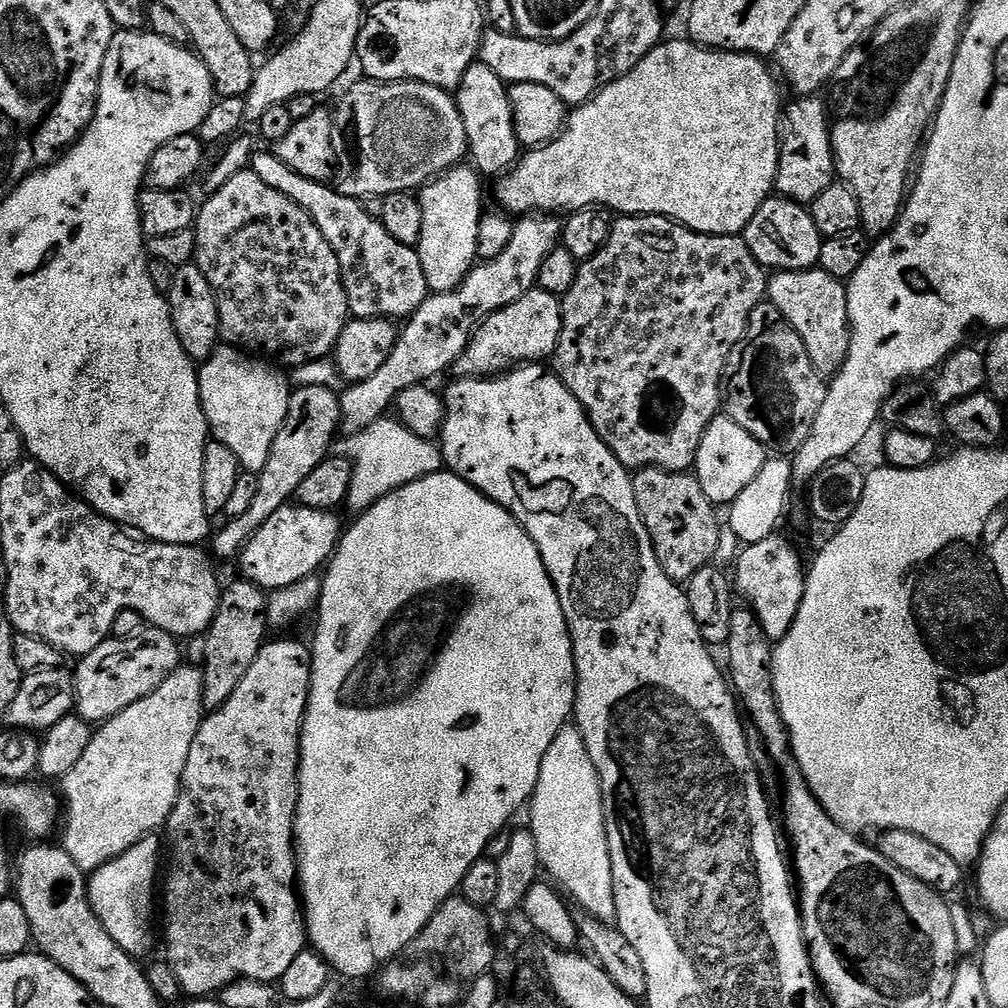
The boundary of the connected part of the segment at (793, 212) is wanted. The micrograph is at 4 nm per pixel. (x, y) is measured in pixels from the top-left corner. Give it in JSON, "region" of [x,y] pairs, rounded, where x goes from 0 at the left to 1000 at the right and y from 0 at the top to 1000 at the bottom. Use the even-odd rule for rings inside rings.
{"region":[[[773,192],[767,193],[752,208],[752,212],[744,216],[736,233],[751,260],[759,268],[770,270],[791,270],[811,265],[818,239],[812,224],[808,224],[805,209],[799,203],[791,202],[789,198],[779,198]]]}

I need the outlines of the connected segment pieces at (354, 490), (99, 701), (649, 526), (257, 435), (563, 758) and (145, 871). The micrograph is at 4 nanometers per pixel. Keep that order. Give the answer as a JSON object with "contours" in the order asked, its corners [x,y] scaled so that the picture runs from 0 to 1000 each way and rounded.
{"contours":[[[[382,415],[363,423],[344,438],[343,451],[349,457],[351,474],[347,478],[347,490],[343,504],[349,510],[364,508],[380,492],[393,488],[407,478],[415,478],[441,463],[440,450],[436,439],[415,435],[401,421],[392,415]]],[[[150,621],[136,627],[128,635],[104,635],[73,663],[74,705],[88,716],[102,716],[125,704],[125,700],[133,700],[137,692],[145,692],[145,688],[157,685],[157,681],[169,673],[171,666],[180,662],[179,643],[175,639],[178,639],[176,632]]],[[[636,464],[627,472],[627,481],[629,482],[629,494],[633,498],[633,506],[639,511],[639,521],[647,535],[649,550],[653,554],[657,565],[665,574],[672,577],[681,577],[685,573],[688,573],[688,569],[692,569],[692,565],[703,563],[709,557],[706,555],[709,554],[710,547],[714,544],[714,520],[716,524],[716,516],[715,513],[714,516],[710,513],[710,508],[712,508],[711,501],[706,500],[704,494],[700,494],[700,490],[696,490],[696,482],[690,477],[689,471],[684,470],[683,468],[662,468],[656,464]]],[[[229,343],[215,344],[213,351],[197,362],[198,394],[209,436],[225,442],[241,467],[256,470],[264,462],[268,442],[286,410],[291,386],[287,374],[277,367],[273,360]]],[[[562,720],[554,728],[554,732],[546,736],[546,744],[542,744],[542,752],[538,752],[538,764],[534,768],[532,784],[528,787],[527,802],[526,823],[530,827],[530,835],[534,835],[534,847],[539,864],[543,868],[545,865],[549,869],[547,872],[553,878],[560,877],[559,884],[564,890],[567,888],[575,896],[572,898],[583,908],[606,914],[611,908],[611,900],[609,899],[607,860],[603,846],[603,828],[599,822],[599,797],[595,787],[595,773],[589,756],[585,756],[585,748],[581,744],[581,736],[574,722]]],[[[152,827],[141,831],[125,847],[105,855],[96,865],[90,866],[87,875],[87,893],[91,896],[91,902],[105,919],[105,927],[121,938],[133,950],[140,950],[147,944],[146,933],[151,929],[151,908],[157,905],[157,873],[155,877],[155,868],[161,865],[161,833],[158,828]]]]}

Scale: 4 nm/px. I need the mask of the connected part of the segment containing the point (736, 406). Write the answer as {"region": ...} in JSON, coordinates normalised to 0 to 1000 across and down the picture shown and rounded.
{"region":[[[759,300],[744,312],[744,319],[740,331],[722,356],[722,362],[718,365],[720,380],[716,385],[717,408],[736,427],[744,427],[748,435],[763,449],[788,450],[804,435],[804,427],[808,423],[808,415],[812,415],[812,407],[815,407],[815,399],[821,390],[818,374],[804,359],[804,351],[800,351],[800,343],[796,343],[796,335],[786,324],[778,318],[778,313],[774,311],[765,300]]]}

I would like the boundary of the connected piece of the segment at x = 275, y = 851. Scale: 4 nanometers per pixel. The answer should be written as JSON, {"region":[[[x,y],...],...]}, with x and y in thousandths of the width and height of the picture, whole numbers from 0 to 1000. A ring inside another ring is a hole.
{"region":[[[267,634],[262,640],[262,644],[256,649],[256,653],[252,653],[252,661],[248,661],[248,665],[244,665],[244,673],[240,673],[240,677],[236,677],[236,685],[232,685],[232,688],[228,688],[228,692],[224,692],[224,696],[218,702],[211,702],[203,709],[198,716],[196,728],[192,728],[192,737],[188,740],[188,752],[185,752],[185,764],[181,764],[181,776],[179,777],[179,787],[175,793],[173,804],[169,808],[165,818],[165,826],[167,825],[167,833],[165,829],[165,869],[167,865],[167,874],[161,877],[161,909],[163,905],[163,933],[167,936],[167,945],[165,951],[167,957],[173,962],[173,966],[177,970],[180,981],[187,980],[214,980],[213,982],[221,982],[227,980],[233,972],[255,972],[261,976],[270,976],[276,974],[280,970],[280,966],[284,966],[292,950],[296,950],[296,946],[304,943],[304,914],[300,904],[300,890],[296,884],[296,854],[294,851],[294,842],[292,840],[292,818],[294,816],[294,797],[298,794],[298,727],[302,725],[302,705],[306,703],[306,686],[310,684],[310,645],[305,638],[297,639],[294,635],[273,635]]]}

